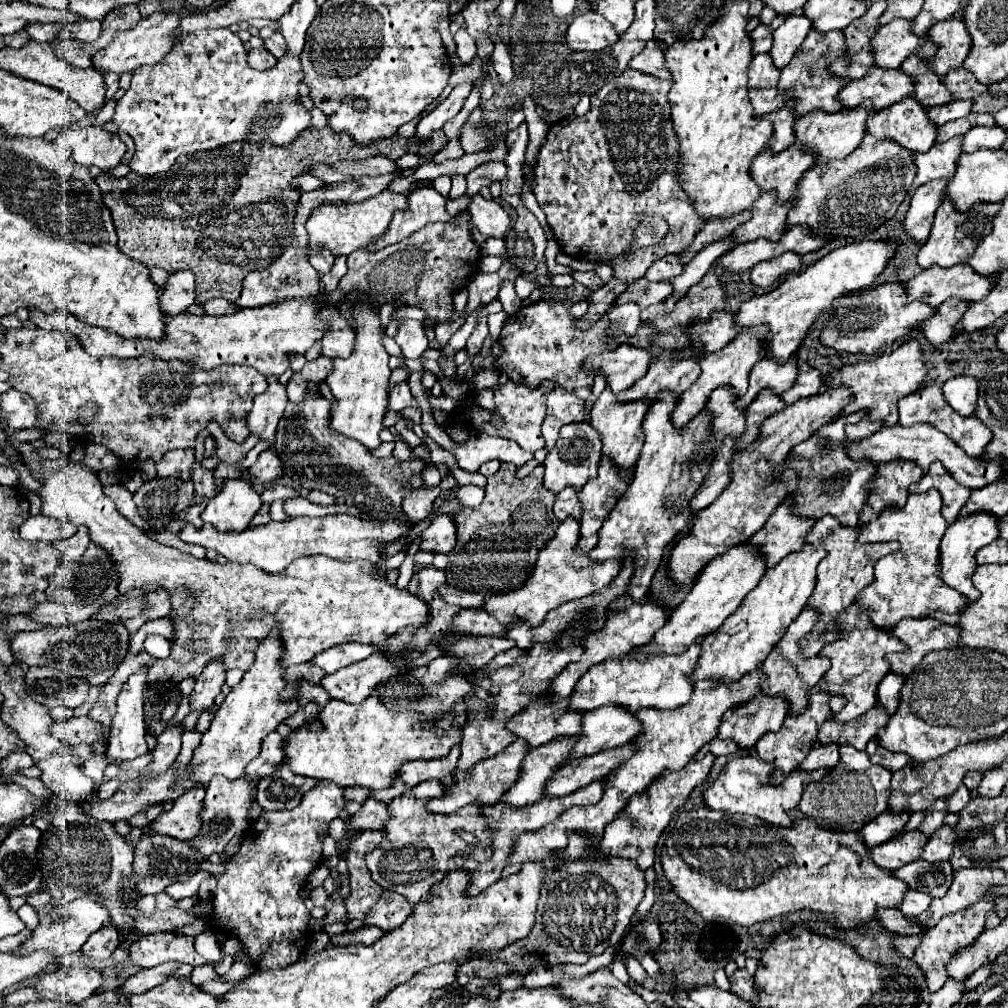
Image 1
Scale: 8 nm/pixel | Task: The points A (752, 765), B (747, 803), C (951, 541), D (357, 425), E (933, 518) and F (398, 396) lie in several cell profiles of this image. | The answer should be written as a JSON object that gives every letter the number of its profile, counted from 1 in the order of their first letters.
{"A":1,"B":1,"C":2,"D":3,"E":4,"F":5}

